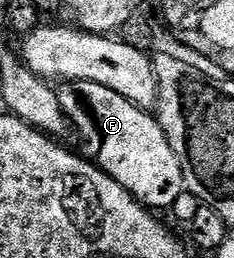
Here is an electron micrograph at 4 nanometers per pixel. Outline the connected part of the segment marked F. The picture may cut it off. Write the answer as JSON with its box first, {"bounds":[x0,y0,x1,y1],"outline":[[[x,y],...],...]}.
{"bounds":[58,83,186,209],"outline":[[[66,83],[63,88],[58,91],[58,100],[64,113],[70,119],[71,128],[75,132],[78,130],[78,135],[82,138],[83,145],[86,146],[85,158],[89,159],[108,177],[112,177],[118,182],[143,207],[170,209],[183,193],[186,182],[184,173],[180,169],[180,161],[176,157],[172,145],[168,145],[168,137],[162,126],[158,124],[157,118],[149,110],[132,105],[124,97],[120,97],[120,93],[112,93],[112,89],[104,89],[104,85]]]}

